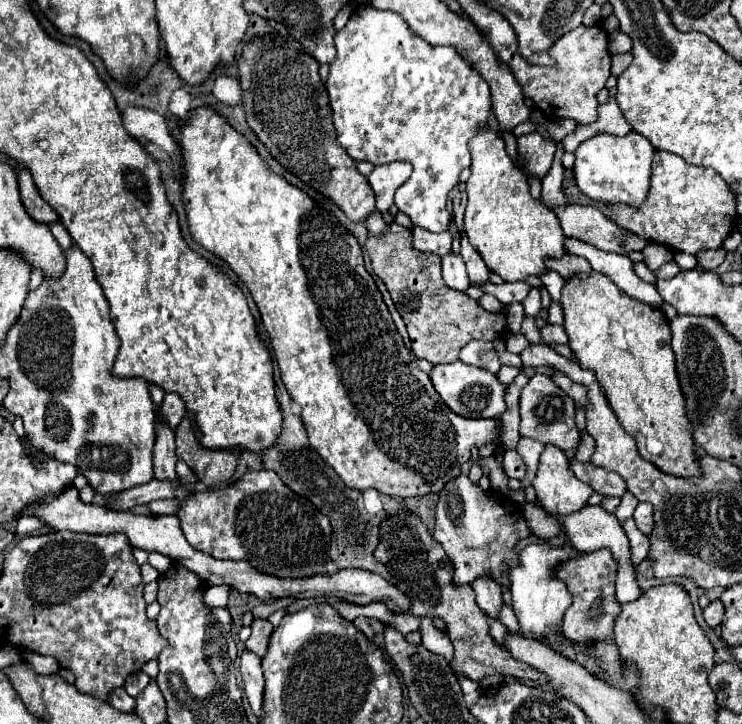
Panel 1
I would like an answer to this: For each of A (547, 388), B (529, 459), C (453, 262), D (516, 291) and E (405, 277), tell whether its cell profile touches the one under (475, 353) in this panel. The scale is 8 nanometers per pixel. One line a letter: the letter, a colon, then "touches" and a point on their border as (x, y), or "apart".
A: apart
B: apart
C: apart
D: apart
E: touches (471, 340)

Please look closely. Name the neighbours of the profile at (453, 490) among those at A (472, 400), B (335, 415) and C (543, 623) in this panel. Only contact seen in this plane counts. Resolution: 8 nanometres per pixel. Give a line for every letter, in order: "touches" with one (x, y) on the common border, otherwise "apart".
A: apart
B: touches (455, 477)
C: touches (513, 568)

